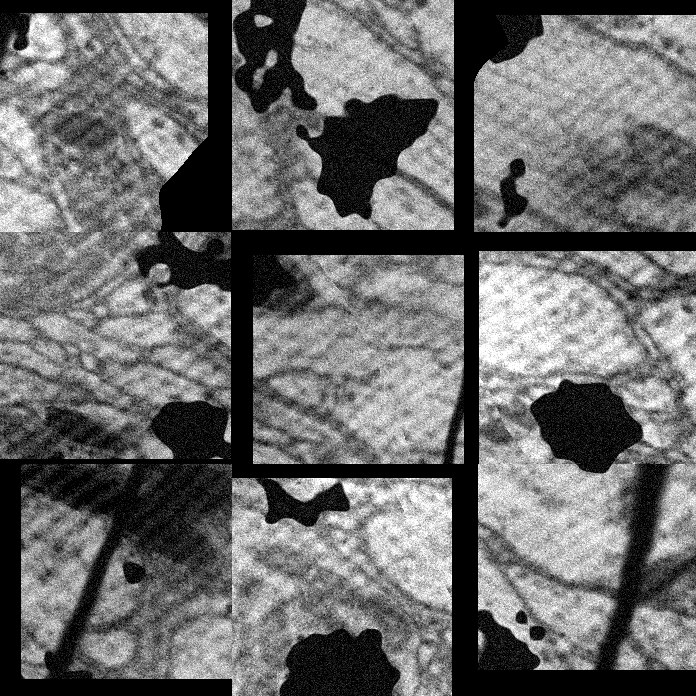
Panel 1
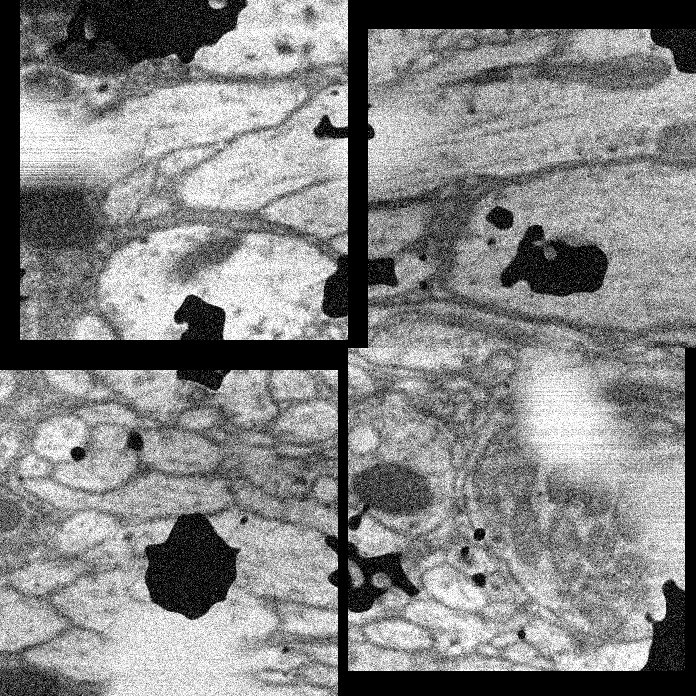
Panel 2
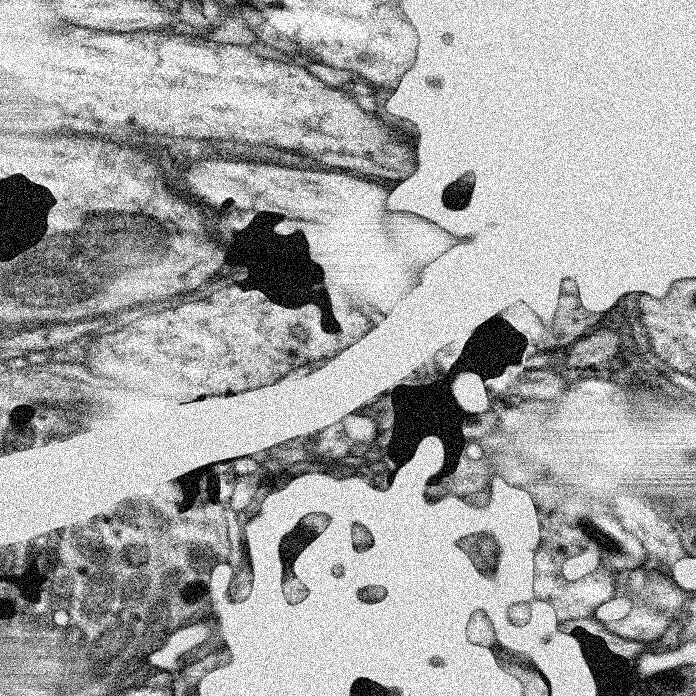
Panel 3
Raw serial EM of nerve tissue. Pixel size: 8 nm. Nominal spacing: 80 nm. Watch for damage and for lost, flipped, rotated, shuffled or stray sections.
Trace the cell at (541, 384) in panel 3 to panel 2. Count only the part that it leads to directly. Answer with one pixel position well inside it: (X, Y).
(113, 413)

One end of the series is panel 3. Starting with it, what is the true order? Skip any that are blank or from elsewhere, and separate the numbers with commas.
3, 1, 2

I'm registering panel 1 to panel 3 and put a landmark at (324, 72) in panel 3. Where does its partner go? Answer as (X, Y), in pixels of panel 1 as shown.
(437, 80)

